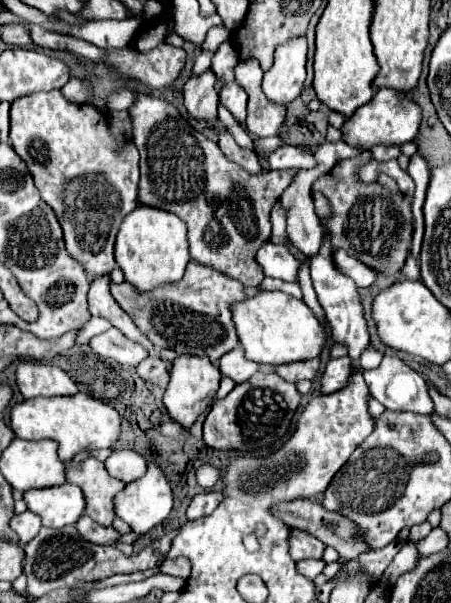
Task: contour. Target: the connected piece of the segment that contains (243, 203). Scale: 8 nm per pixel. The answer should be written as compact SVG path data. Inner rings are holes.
M139 93L137 103L129 109L133 119L133 143L141 155L141 181L139 181L139 203L161 207L165 211L173 211L187 223L189 251L191 259L205 263L237 281L245 287L257 287L265 277L261 265L255 261L257 249L269 241L271 223L269 211L275 199L293 183L295 175L301 169L283 169L283 171L265 171L261 175L245 175L241 167L227 161L215 139L191 127L175 109L175 105L151 97L147 93Z

